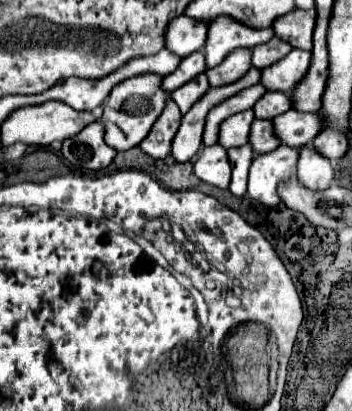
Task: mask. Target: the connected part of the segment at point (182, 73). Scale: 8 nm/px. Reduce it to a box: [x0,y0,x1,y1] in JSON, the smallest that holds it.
[162,51,206,91]

